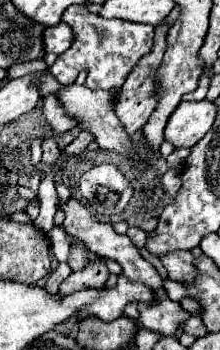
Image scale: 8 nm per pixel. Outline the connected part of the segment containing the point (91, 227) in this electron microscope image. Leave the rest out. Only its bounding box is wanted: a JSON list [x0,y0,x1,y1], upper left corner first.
[59,199,163,291]

